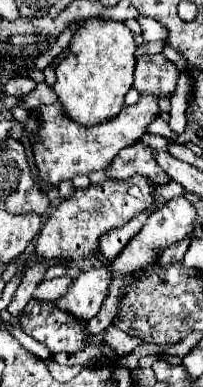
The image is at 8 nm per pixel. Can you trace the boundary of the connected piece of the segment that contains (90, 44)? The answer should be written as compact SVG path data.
M86 19L80 23L78 33L70 39L68 49L70 53L56 67L56 83L52 87L64 115L84 127L100 125L118 117L126 105L124 97L134 79L136 43L132 31L120 21Z

